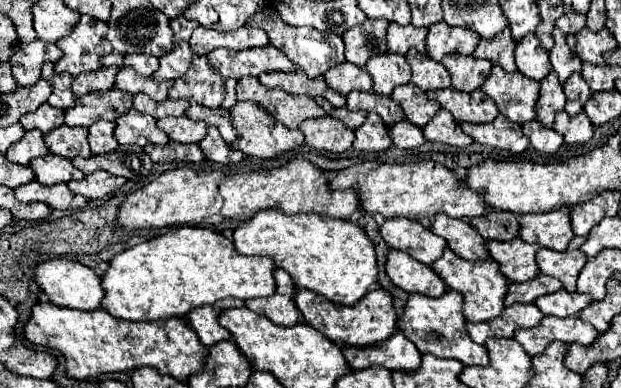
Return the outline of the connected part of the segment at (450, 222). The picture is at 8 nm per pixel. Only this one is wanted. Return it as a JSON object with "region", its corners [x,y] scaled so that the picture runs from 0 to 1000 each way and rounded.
{"region":[[[702,552],[696,567],[696,598],[715,613],[721,639],[747,670],[767,675],[786,665],[779,613],[750,567],[725,562],[718,552]]]}

